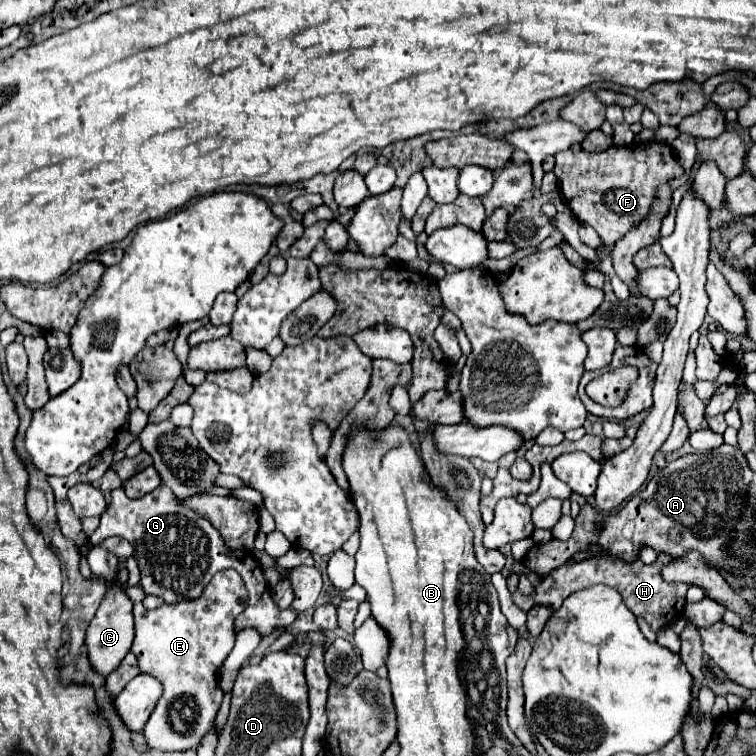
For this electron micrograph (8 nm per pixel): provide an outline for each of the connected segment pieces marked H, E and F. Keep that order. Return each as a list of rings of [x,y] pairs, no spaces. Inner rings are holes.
[[[604,553],[604,555],[596,555],[596,557],[590,557],[582,563],[576,563],[576,565],[562,565],[558,569],[554,569],[550,575],[542,577],[542,583],[536,587],[536,595],[534,599],[528,599],[520,593],[514,593],[512,599],[516,605],[520,605],[524,611],[528,611],[532,605],[540,603],[540,605],[546,605],[546,607],[552,607],[554,611],[560,609],[560,603],[580,591],[580,589],[586,589],[586,587],[592,587],[596,583],[602,583],[602,585],[608,585],[608,587],[614,587],[624,603],[628,605],[628,609],[634,613],[634,615],[642,615],[650,627],[654,631],[658,631],[660,627],[664,625],[670,625],[670,621],[678,619],[684,611],[684,603],[686,603],[686,591],[690,589],[688,583],[668,583],[662,579],[660,575],[660,567],[668,565],[668,559],[672,559],[670,555],[666,553],[660,553],[658,559],[652,563],[652,565],[644,565],[640,559],[636,559],[634,563],[626,563],[624,559],[616,557],[616,555],[610,555],[610,553]]]
[[[234,569],[218,571],[204,593],[194,601],[182,601],[174,605],[162,605],[156,611],[148,611],[142,603],[134,605],[134,621],[136,621],[136,637],[132,643],[132,653],[138,659],[140,673],[148,673],[162,683],[162,695],[142,729],[148,747],[158,751],[188,751],[198,749],[202,739],[212,731],[216,713],[220,709],[224,691],[218,687],[218,669],[234,647],[234,619],[246,609],[248,591],[240,573]]]
[[[612,145],[602,153],[556,153],[554,175],[558,177],[560,191],[572,213],[582,223],[594,227],[602,241],[612,247],[632,227],[636,227],[636,223],[648,217],[648,211],[652,211],[652,203],[656,201],[656,191],[660,183],[668,183],[674,177],[682,177],[684,167],[676,161],[676,155],[670,145]]]

